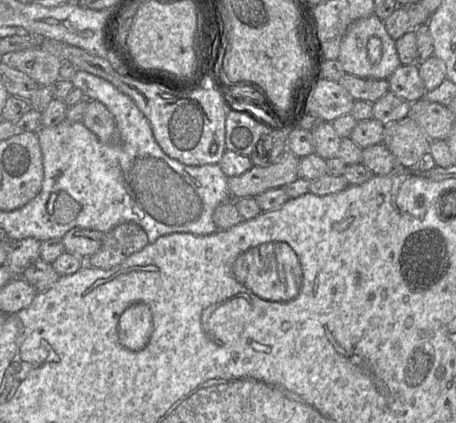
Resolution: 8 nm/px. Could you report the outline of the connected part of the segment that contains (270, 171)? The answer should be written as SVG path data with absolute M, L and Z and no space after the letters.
M285 150L269 166L253 165L238 176L227 179L230 196L234 198L254 197L266 190L278 188L295 181L298 176L299 159L294 153Z

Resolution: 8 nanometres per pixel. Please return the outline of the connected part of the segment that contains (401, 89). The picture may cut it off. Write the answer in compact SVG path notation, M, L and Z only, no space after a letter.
M401 64L387 79L390 91L409 103L420 100L427 93L418 66Z

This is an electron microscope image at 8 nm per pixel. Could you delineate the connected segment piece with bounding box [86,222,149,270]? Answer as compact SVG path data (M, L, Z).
M119 224L105 233L100 249L86 259L86 265L109 270L148 244L147 234L138 224Z

